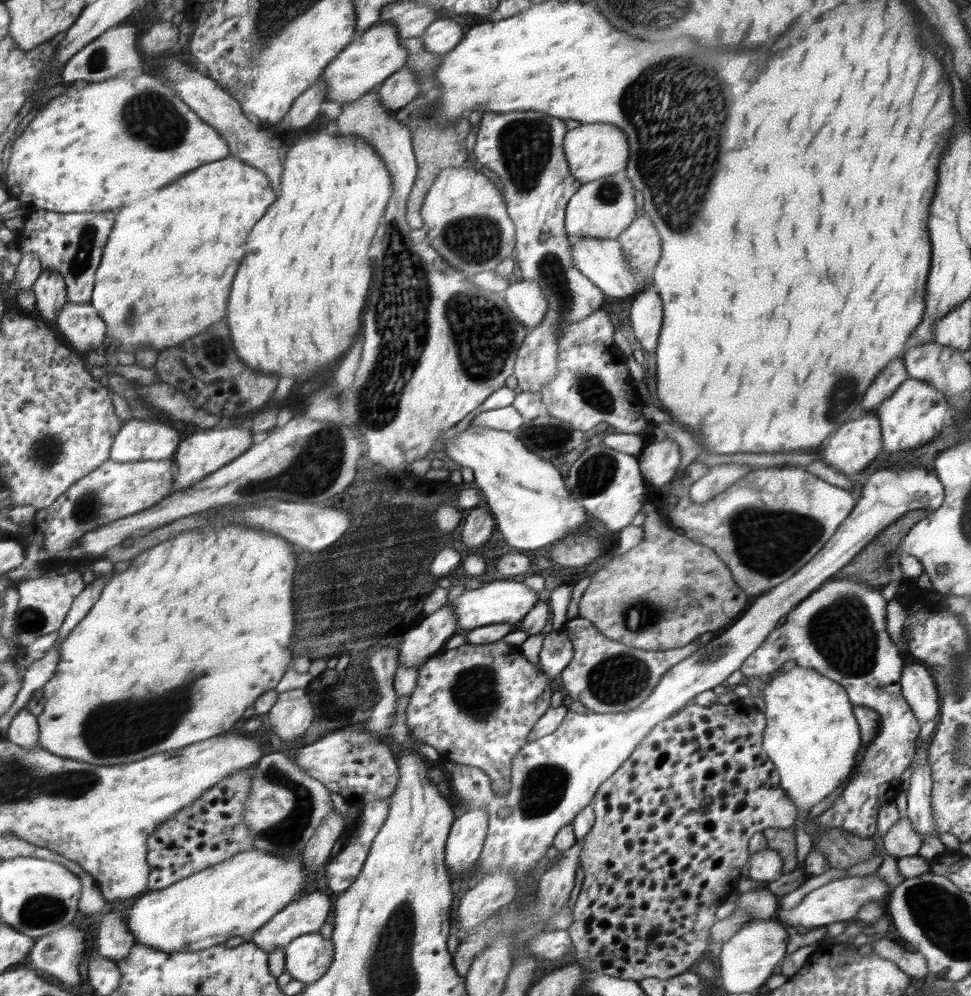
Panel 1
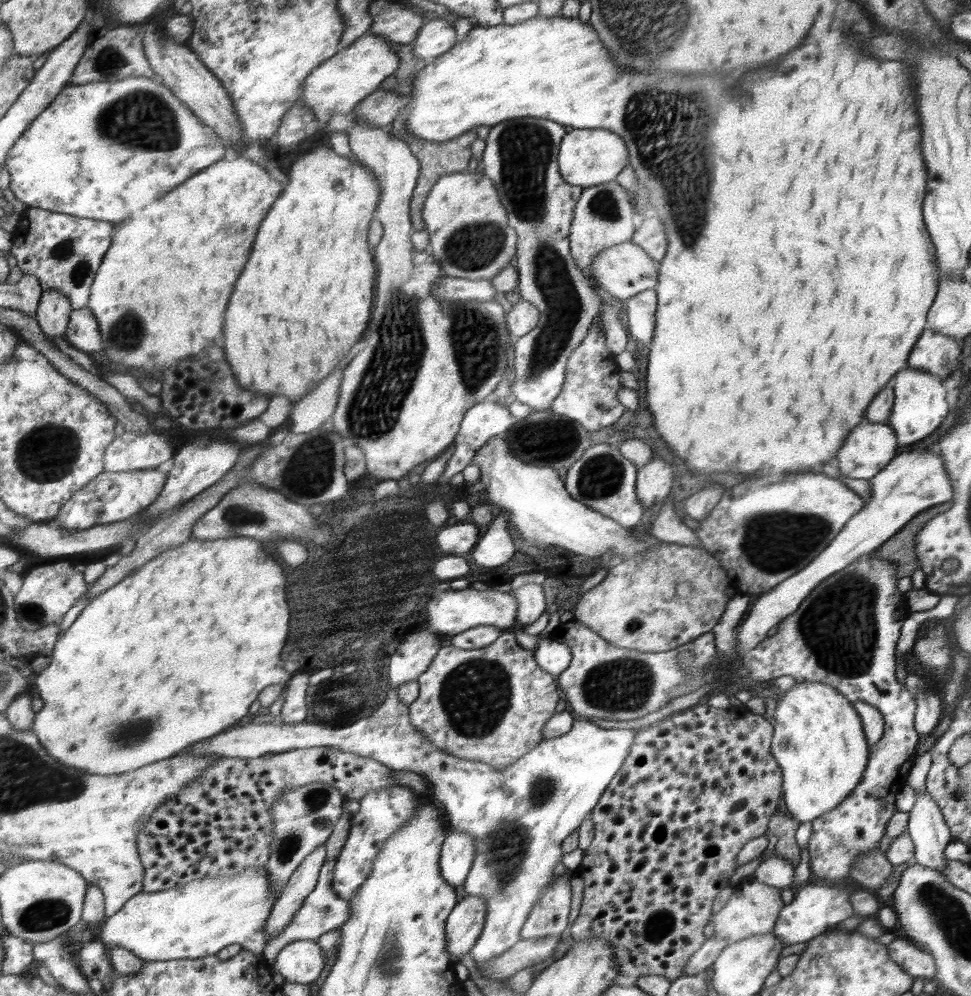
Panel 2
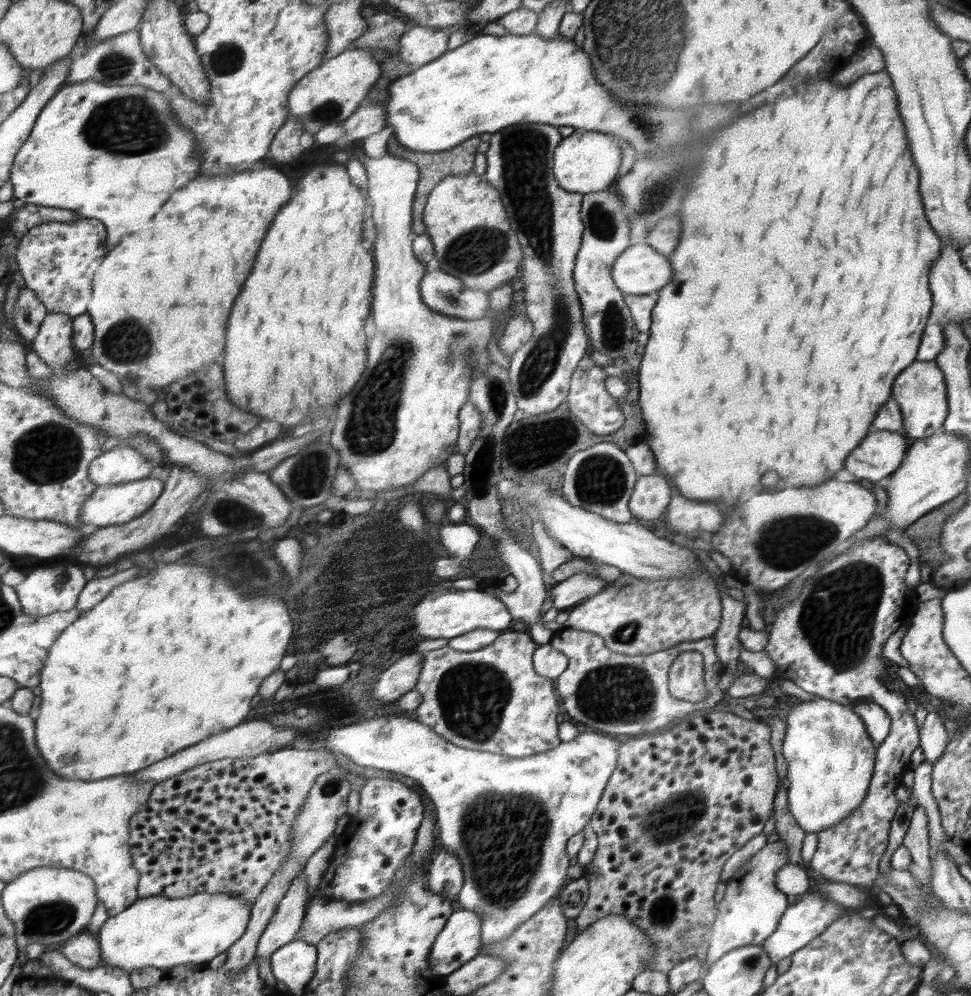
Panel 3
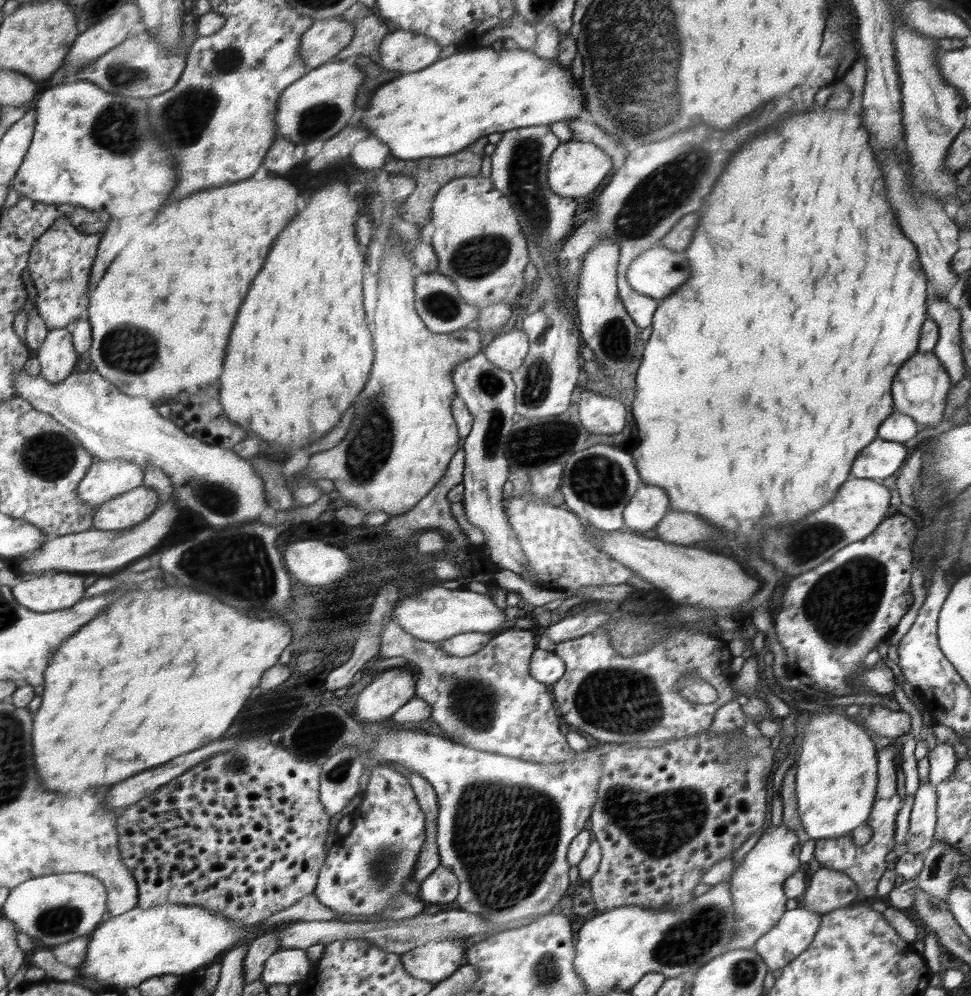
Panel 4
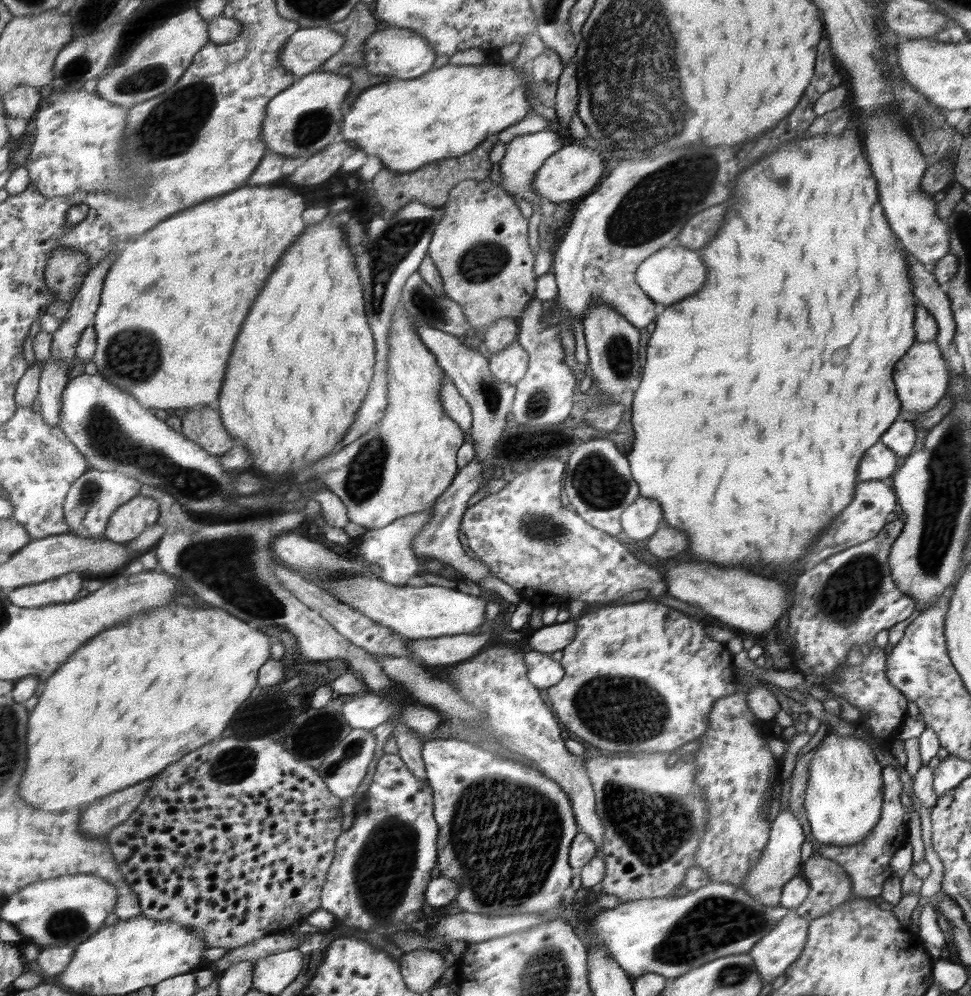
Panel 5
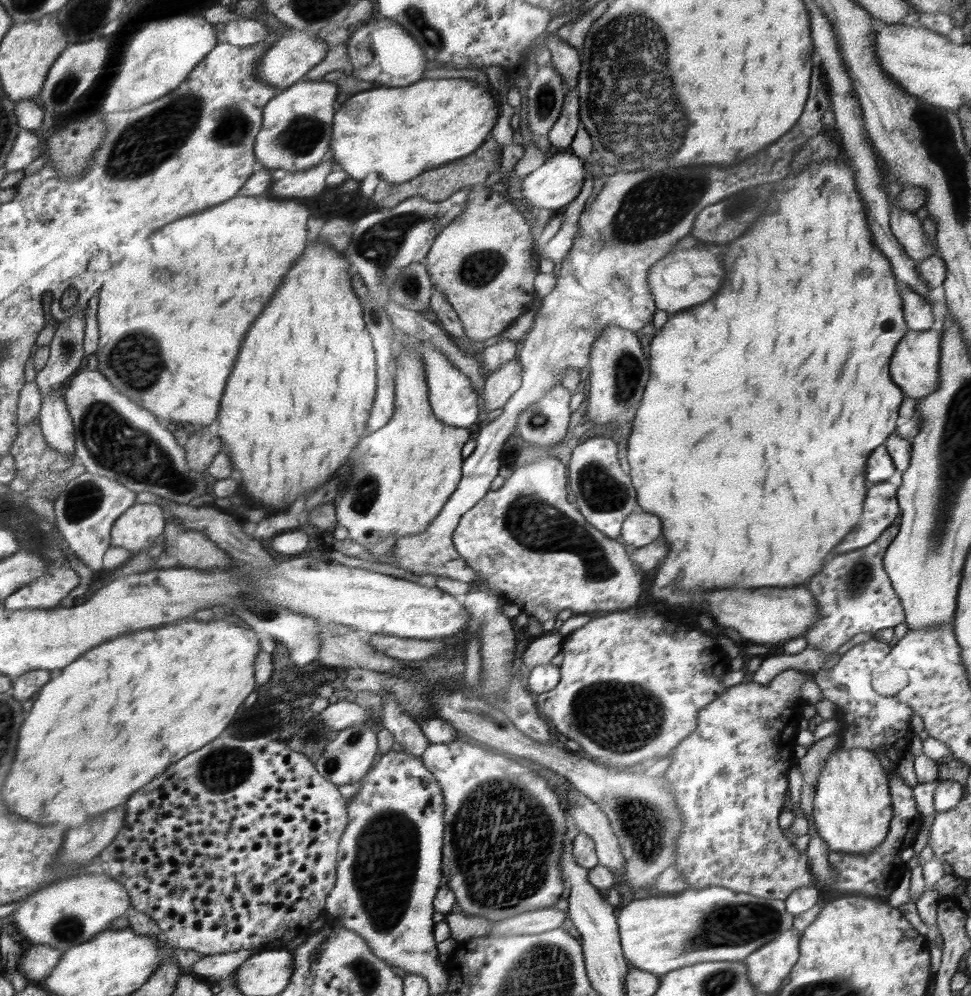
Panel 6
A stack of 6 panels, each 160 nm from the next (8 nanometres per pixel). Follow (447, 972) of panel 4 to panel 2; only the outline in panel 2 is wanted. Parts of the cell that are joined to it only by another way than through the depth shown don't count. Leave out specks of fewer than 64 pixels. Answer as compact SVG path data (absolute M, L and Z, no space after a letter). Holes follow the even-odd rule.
M466 896L457 903L451 918L447 919L447 950L451 961L460 964L462 956L472 951L482 934L487 913L483 896Z

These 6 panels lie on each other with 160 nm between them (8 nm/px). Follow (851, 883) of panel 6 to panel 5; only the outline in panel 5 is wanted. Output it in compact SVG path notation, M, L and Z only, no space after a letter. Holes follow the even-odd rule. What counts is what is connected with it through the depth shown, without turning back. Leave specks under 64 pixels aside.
M886 765L882 769L883 778L883 800L882 811L880 812L879 823L868 833L868 836L862 841L850 846L834 846L820 844L816 851L824 858L837 862L849 875L852 881L852 892L854 897L870 899L872 896L880 896L884 883L893 875L890 869L890 860L892 856L908 844L908 828L904 821L906 810L900 801L902 794L902 783L897 769Z

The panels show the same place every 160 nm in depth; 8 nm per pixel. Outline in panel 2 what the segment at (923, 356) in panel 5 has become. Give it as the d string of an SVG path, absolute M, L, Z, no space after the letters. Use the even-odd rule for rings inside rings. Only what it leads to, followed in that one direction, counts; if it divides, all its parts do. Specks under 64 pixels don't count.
M906 367L894 376L893 393L895 396L891 416L886 424L895 432L898 446L918 442L932 434L950 414L946 401L949 387L939 376L920 369Z

